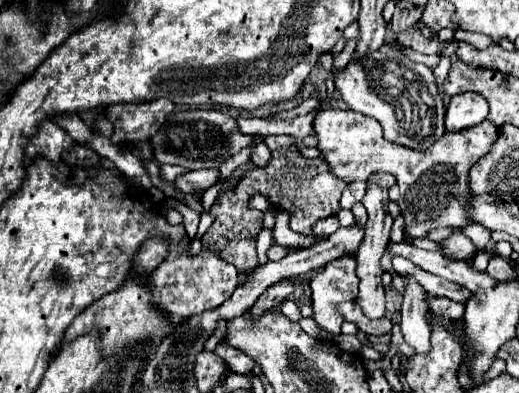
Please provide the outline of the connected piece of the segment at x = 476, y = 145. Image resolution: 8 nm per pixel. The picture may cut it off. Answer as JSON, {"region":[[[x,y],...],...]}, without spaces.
{"region":[[[350,109],[318,111],[314,117],[314,133],[318,137],[322,157],[328,161],[336,177],[346,179],[348,183],[366,181],[368,171],[388,171],[396,177],[400,187],[398,205],[404,217],[406,243],[424,239],[432,229],[438,227],[466,229],[472,225],[472,219],[468,219],[468,199],[472,199],[468,189],[468,171],[482,155],[488,153],[494,139],[498,137],[498,129],[490,121],[484,121],[476,127],[442,135],[426,151],[412,151],[410,147],[388,143],[376,119]]]}

